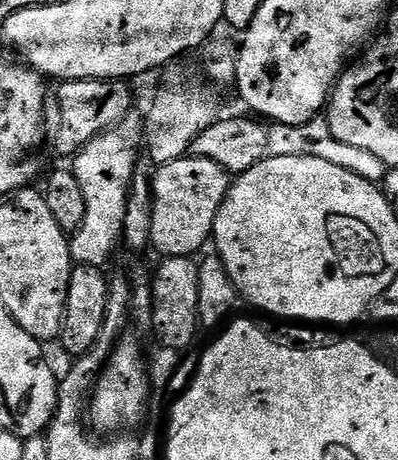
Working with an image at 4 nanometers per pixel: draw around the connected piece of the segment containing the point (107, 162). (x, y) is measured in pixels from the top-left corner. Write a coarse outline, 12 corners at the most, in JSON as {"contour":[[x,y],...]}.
{"contour":[[128,115],[71,160],[86,215],[77,267],[107,268],[121,246],[145,120]]}

